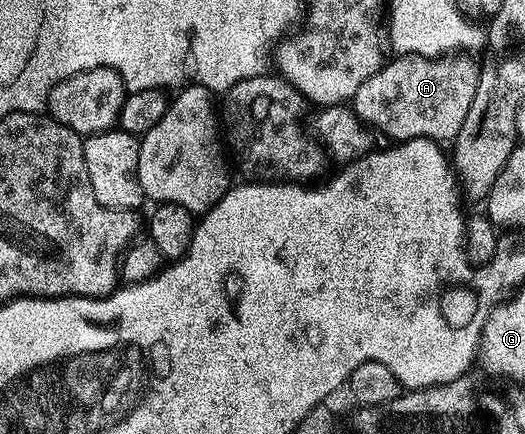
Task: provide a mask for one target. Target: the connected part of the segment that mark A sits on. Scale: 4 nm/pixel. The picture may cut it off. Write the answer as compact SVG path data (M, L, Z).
M467 53L444 55L398 54L388 60L367 82L363 83L353 97L351 107L357 117L367 125L387 133L393 141L408 141L411 138L431 138L438 143L447 143L458 135L467 112L471 109L478 87L480 64Z

